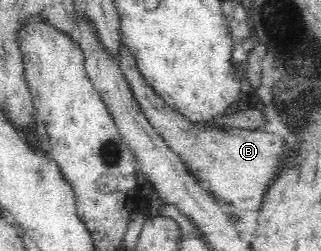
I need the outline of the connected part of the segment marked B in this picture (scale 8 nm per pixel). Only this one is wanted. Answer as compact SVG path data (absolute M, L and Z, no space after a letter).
M121 46L118 64L151 125L179 155L202 188L227 208L259 210L267 185L276 175L276 168L287 150L283 138L265 131L265 128L241 129L231 125L215 125L215 120L191 121L178 110L171 109L159 93L149 86L137 68L134 54L124 46Z

